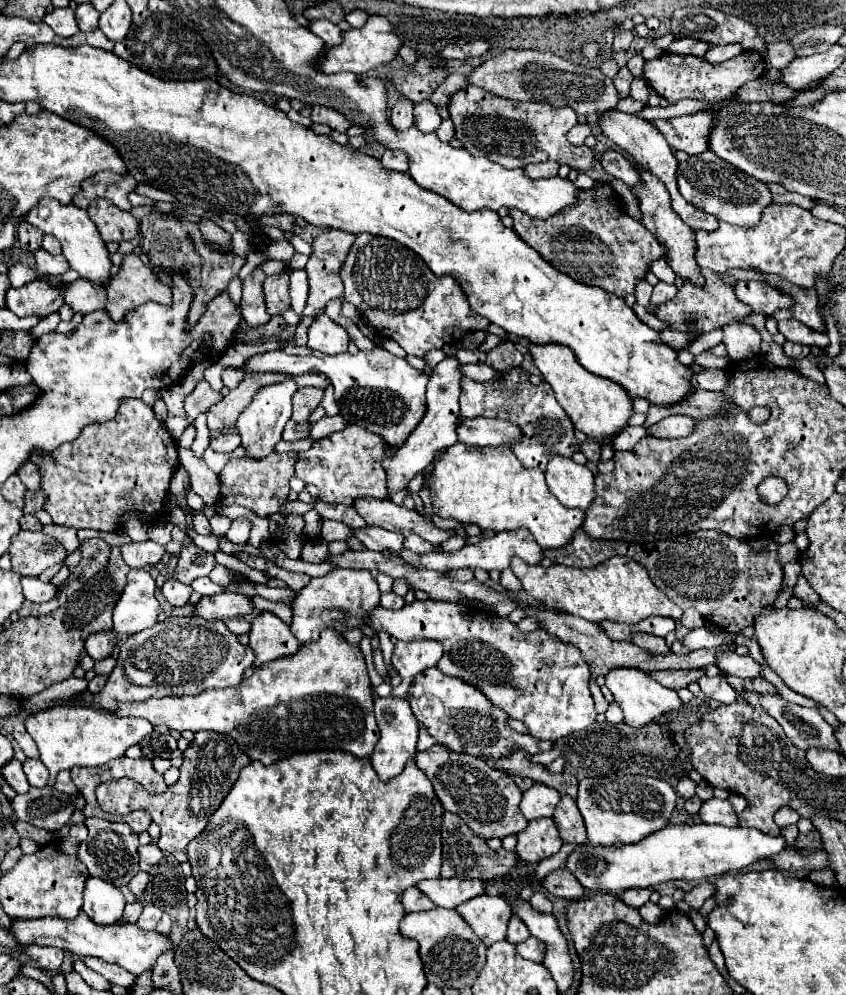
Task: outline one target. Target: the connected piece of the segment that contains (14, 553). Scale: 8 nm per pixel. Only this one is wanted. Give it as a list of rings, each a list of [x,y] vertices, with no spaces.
[[[19,531],[15,537],[11,537],[9,555],[17,573],[23,577],[39,577],[47,567],[63,563],[67,551],[57,539],[45,535],[43,531]]]

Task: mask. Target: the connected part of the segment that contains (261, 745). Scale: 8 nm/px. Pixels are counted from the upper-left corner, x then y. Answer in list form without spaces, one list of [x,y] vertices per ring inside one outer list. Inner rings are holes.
[[[335,629],[321,631],[317,643],[301,645],[297,655],[275,659],[265,667],[257,667],[239,687],[207,689],[193,697],[161,697],[141,703],[123,703],[117,715],[133,715],[151,721],[153,725],[167,725],[177,731],[217,731],[233,737],[243,753],[259,759],[263,765],[273,765],[295,753],[309,751],[347,751],[355,757],[369,757],[379,741],[379,727],[373,713],[371,683],[365,669],[363,653],[359,647],[349,645]]]

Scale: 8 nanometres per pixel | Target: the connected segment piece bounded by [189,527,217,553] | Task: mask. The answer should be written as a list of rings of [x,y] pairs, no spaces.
[[[189,527],[189,535],[195,539],[195,543],[197,543],[201,549],[205,549],[205,551],[209,551],[209,553],[215,553],[215,551],[217,551],[217,539],[215,539],[215,537],[197,535],[191,527]]]

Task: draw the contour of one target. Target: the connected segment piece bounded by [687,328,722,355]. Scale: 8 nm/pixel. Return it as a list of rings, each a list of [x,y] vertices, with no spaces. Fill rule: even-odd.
[[[722,328],[716,329],[711,333],[706,333],[699,336],[687,349],[693,353],[693,355],[699,355],[699,353],[708,350],[721,342]]]

